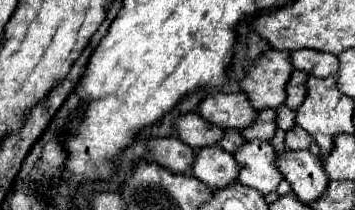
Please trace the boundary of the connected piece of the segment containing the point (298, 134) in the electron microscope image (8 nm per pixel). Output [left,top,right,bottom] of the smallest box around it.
[285,126,319,152]

